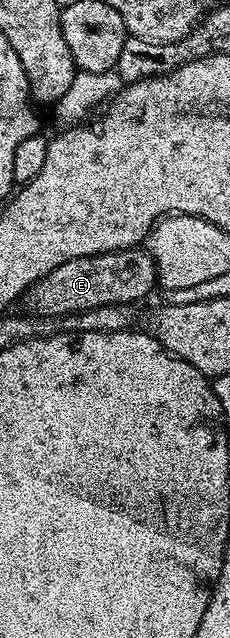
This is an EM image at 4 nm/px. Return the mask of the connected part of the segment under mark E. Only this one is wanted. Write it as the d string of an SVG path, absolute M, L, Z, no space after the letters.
M147 249L115 250L109 254L82 256L78 260L66 260L66 264L58 264L54 272L39 278L24 293L22 303L29 315L62 319L68 314L86 312L99 306L137 304L152 289L155 291L157 286L156 262Z

